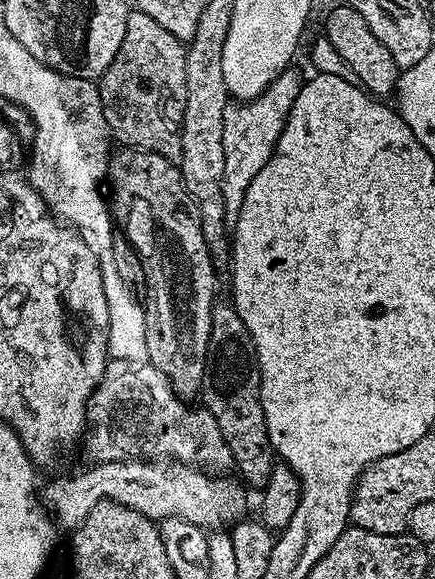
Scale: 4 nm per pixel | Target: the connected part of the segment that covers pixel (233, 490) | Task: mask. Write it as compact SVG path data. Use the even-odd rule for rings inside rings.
M121 460L86 467L90 468L68 477L67 480L52 481L43 492L41 489L41 499L52 513L59 529L73 530L81 526L84 518L92 514L92 506L96 506L101 500L114 500L126 508L149 516L155 522L166 518L184 518L184 522L192 522L207 530L221 529L237 521L245 513L242 511L246 508L246 500L236 485L229 484L226 480L217 480L214 477L217 475L207 474L181 462Z

